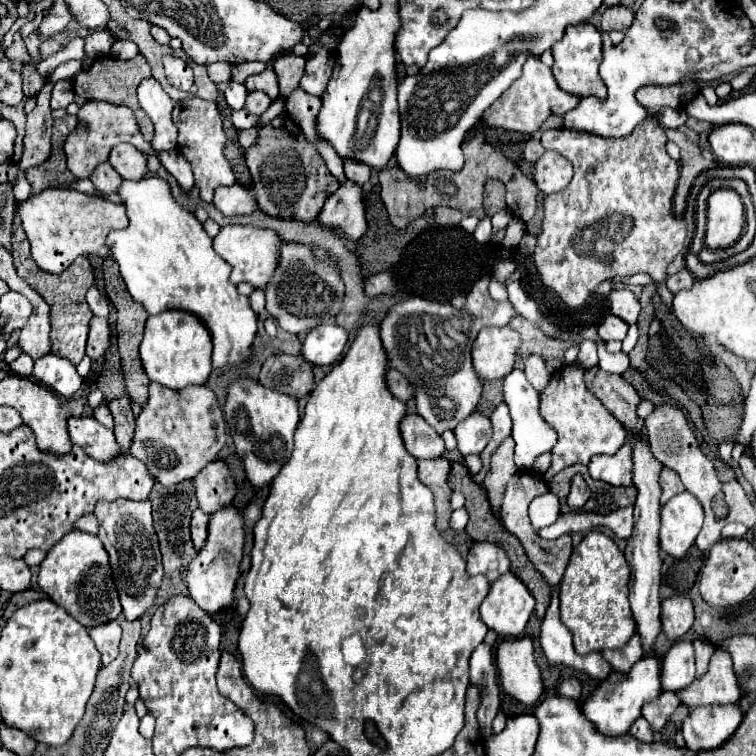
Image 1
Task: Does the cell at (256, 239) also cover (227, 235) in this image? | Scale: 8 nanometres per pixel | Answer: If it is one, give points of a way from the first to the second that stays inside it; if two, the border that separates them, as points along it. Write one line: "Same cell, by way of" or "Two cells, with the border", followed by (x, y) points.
Same cell, by way of (239, 249)

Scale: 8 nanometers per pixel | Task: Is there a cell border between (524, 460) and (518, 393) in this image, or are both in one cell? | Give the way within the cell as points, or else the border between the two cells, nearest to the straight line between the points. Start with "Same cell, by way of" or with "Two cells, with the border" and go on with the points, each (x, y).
Same cell, by way of (523, 427)

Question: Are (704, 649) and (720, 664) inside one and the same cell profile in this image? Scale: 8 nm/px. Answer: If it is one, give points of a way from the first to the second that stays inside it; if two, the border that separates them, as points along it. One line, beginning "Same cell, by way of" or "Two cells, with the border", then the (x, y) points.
Two cells, with the border (695, 678), (701, 678), (708, 671), (708, 666), (711, 657), (714, 655), (715, 649), (717, 647)

